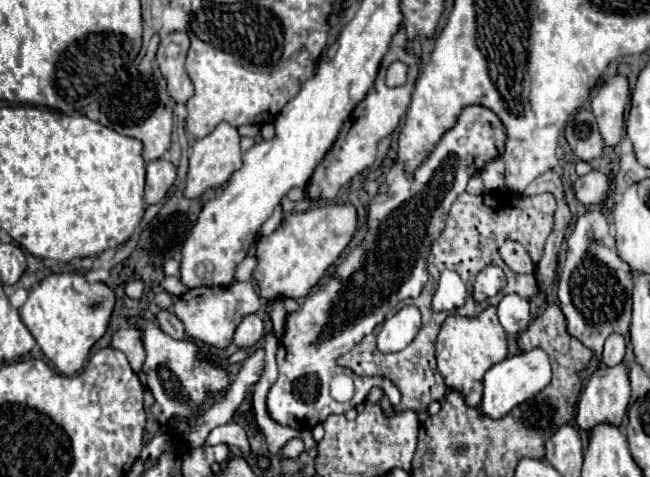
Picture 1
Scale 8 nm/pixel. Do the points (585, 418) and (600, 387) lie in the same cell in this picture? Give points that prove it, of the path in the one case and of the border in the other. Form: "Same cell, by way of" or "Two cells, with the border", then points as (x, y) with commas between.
Same cell, by way of (591, 392)

